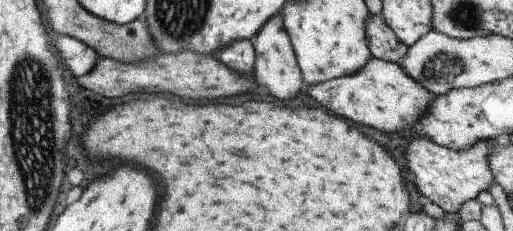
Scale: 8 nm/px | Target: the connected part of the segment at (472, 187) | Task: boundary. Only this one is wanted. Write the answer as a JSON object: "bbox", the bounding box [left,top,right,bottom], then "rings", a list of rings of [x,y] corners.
{"bbox":[404,137,496,215],"rings":[[[420,137],[406,146],[404,158],[408,172],[416,176],[416,188],[425,197],[425,201],[438,204],[444,212],[455,215],[462,204],[476,200],[481,192],[488,191],[496,182],[488,164],[490,150],[492,144],[489,141],[480,140],[468,150],[452,150]]]}

